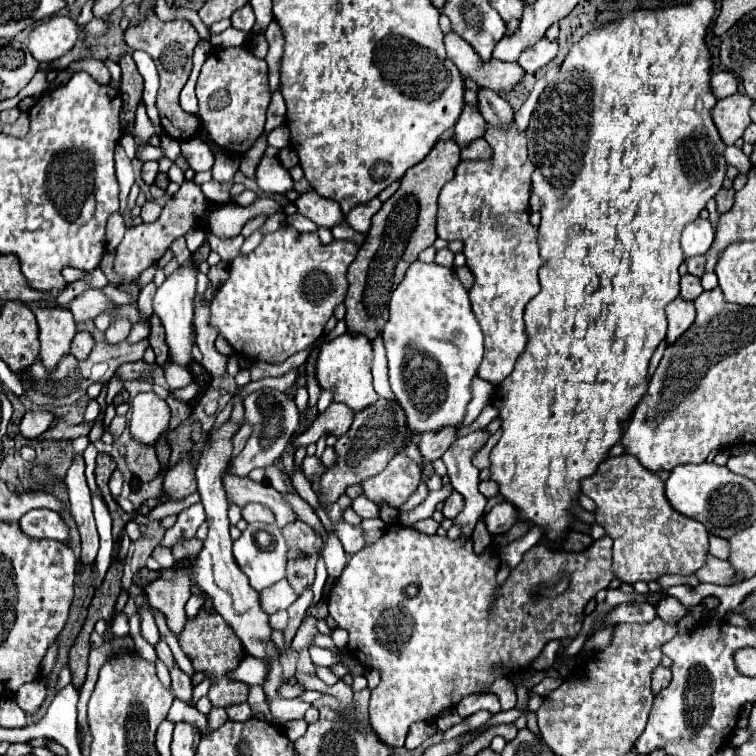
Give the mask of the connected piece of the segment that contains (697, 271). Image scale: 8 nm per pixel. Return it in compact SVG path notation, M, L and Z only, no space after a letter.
M689 257L687 265L689 265L689 273L693 273L697 277L703 277L703 273L705 273L705 257Z

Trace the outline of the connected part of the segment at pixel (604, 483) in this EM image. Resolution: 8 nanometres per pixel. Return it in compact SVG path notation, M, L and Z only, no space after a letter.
M621 455L605 459L593 477L583 479L581 491L597 503L595 519L613 539L613 571L615 577L623 579L625 583L637 581L655 581L661 575L691 575L705 565L709 553L709 533L707 529L681 513L677 513L671 503L665 499L665 483L651 471L647 471L635 457Z

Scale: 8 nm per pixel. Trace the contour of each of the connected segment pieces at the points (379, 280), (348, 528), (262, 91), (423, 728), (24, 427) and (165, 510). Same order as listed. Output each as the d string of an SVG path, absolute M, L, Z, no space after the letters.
M439 141L419 165L407 169L395 195L383 203L377 215L373 215L371 231L361 245L357 259L347 269L349 291L345 297L345 323L351 335L365 335L369 341L373 341L383 333L389 319L391 293L401 283L407 267L417 259L417 255L431 247L437 239L437 197L443 185L455 175L455 167L461 161L459 151L461 149L457 143Z
M319 506L315 509L315 513L319 519L321 519L325 531L337 533L337 537L339 537L339 541L343 543L343 547L345 547L347 553L355 553L355 551L359 551L361 547L365 547L365 533L363 533L363 527L361 527L361 525L349 525L349 523L345 523L345 521L331 523L331 519L327 517L323 506Z
M247 45L216 49L203 63L195 87L199 99L199 115L205 129L209 131L209 137L223 151L245 155L263 133L265 111L271 101L267 71L267 63L257 59Z
M429 721L413 723L410 726L404 746L407 747L407 749L415 749L415 747L419 747L429 735L433 735L435 731L437 731L437 725L435 725L435 723L430 723Z
M27 411L19 423L19 433L27 439L35 439L53 425L55 417L49 411Z
M193 493L193 495L189 495L189 497L181 501L169 500L165 503L158 504L146 516L149 521L159 521L168 515L179 515L183 509L191 507L191 505L197 503L197 501L199 501L199 495L197 495L197 493Z

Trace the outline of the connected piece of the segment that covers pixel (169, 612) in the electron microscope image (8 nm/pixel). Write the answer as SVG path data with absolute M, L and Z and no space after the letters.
M177 569L175 581L163 581L155 579L145 587L145 593L149 597L149 605L159 609L167 617L167 625L173 635L179 637L179 633L185 627L185 603L191 597L189 579L183 569Z

